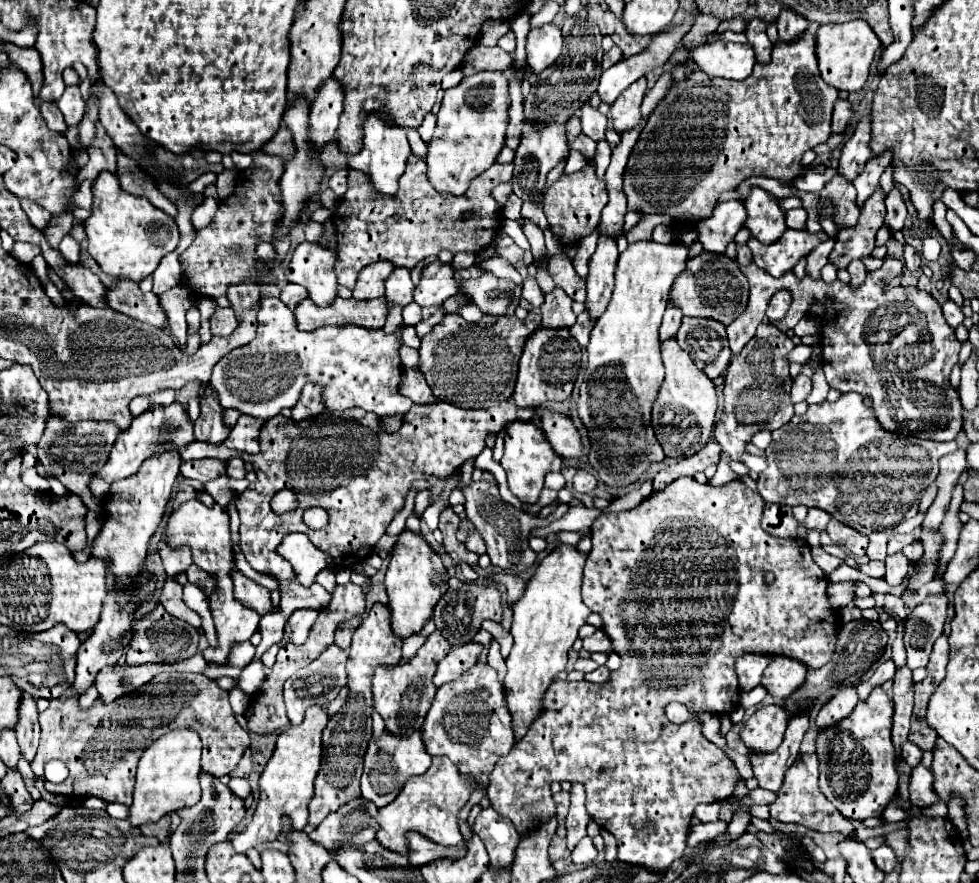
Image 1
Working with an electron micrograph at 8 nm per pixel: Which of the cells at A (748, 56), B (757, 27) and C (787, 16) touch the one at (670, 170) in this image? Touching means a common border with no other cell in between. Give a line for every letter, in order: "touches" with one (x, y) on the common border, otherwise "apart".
A: touches (727, 79)
B: touches (770, 57)
C: touches (793, 38)

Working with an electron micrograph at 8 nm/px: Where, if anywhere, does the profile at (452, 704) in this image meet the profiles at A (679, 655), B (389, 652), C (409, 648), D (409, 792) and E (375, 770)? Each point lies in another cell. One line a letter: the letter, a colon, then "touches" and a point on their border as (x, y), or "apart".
A: touches (498, 760)
B: apart
C: apart
D: touches (458, 767)
E: touches (425, 744)

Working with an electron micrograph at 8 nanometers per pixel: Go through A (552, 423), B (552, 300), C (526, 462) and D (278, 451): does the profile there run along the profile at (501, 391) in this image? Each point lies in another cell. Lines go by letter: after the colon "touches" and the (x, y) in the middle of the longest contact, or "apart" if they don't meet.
A: apart
B: touches (541, 317)
C: apart
D: touches (458, 405)

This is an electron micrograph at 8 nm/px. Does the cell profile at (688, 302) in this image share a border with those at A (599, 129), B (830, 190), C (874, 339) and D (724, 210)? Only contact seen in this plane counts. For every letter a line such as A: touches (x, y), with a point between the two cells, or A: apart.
A: apart
B: apart
C: touches (747, 298)
D: touches (714, 252)

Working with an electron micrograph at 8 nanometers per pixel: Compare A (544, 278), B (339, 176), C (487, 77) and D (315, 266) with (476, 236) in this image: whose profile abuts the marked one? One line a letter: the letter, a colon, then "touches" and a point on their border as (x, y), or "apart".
A: apart
B: touches (347, 184)
C: touches (450, 192)
D: touches (334, 267)

